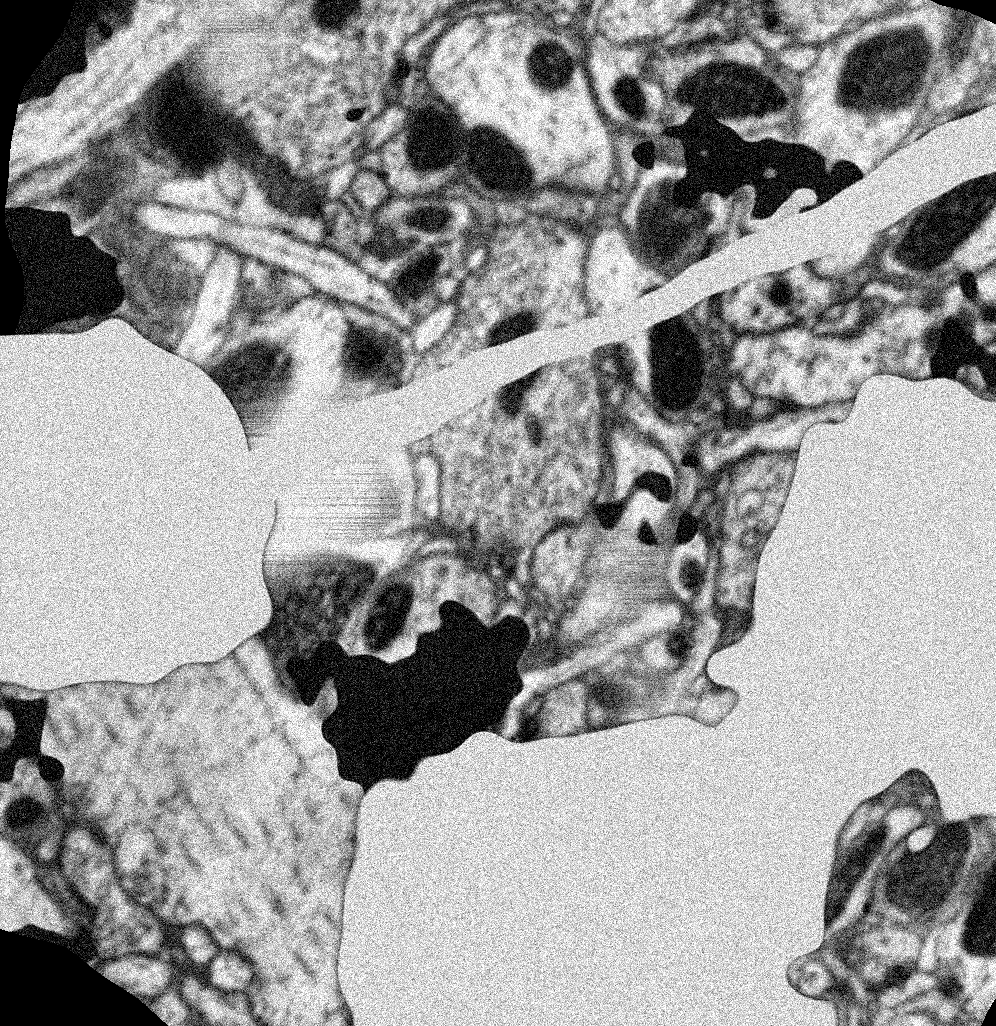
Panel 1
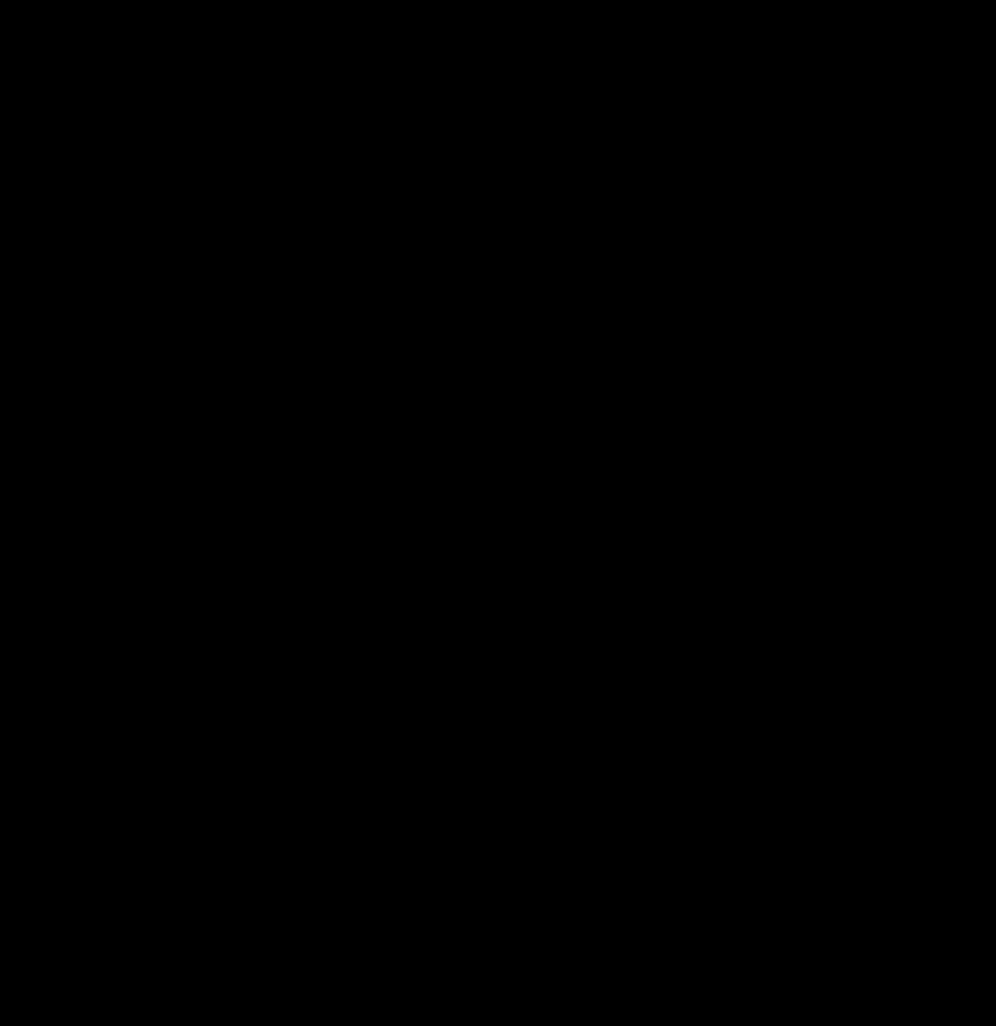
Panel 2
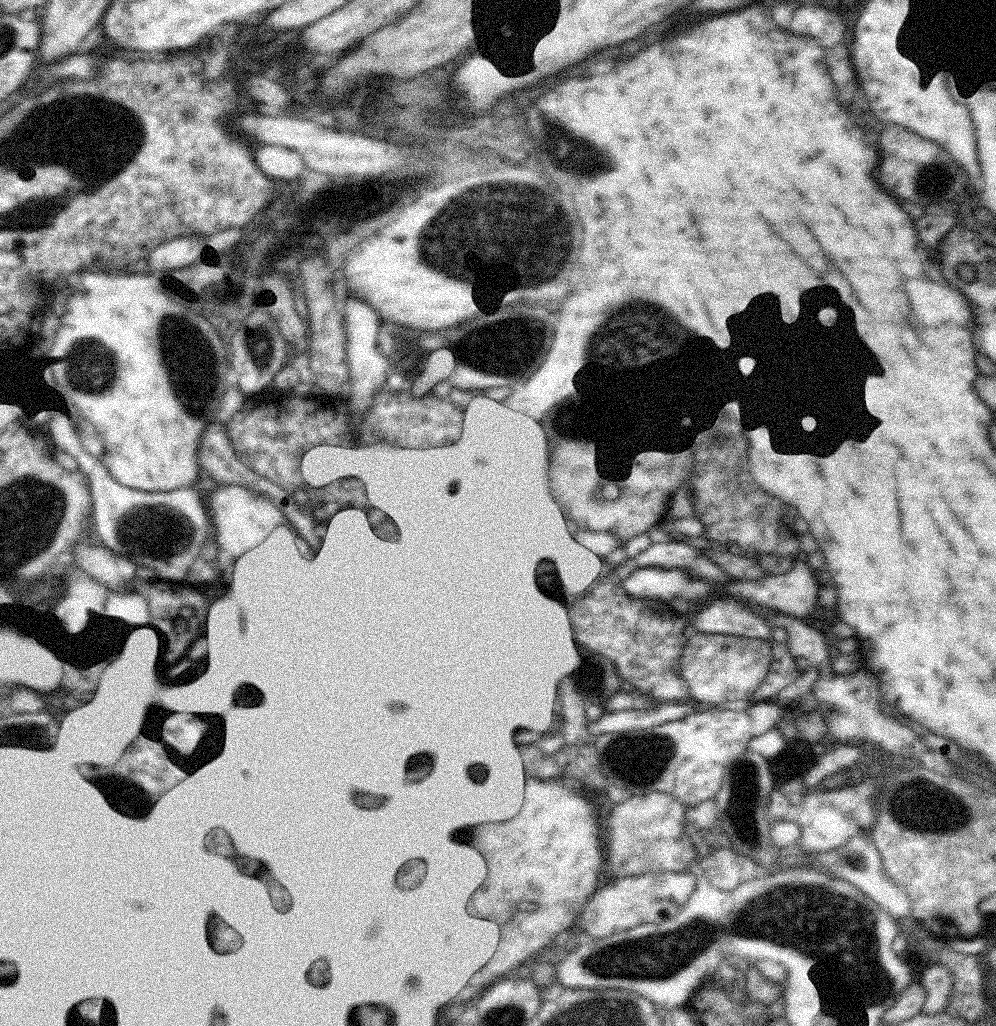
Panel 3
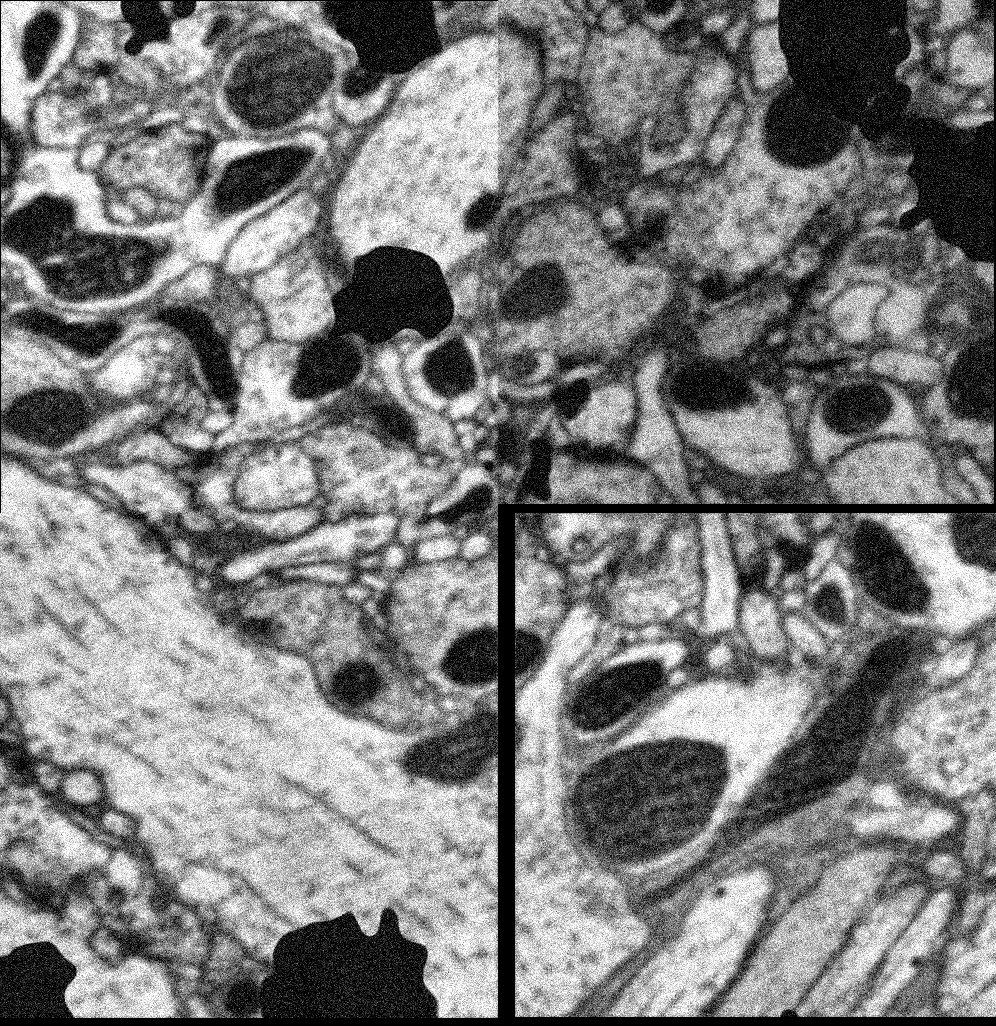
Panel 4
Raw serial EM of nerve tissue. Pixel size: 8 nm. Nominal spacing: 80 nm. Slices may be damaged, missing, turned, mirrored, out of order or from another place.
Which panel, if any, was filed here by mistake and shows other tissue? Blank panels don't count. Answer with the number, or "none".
none

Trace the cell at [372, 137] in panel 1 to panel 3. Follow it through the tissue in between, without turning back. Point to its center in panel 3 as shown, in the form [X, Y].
[183, 250]

